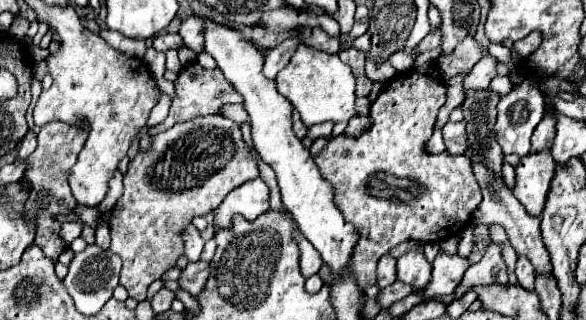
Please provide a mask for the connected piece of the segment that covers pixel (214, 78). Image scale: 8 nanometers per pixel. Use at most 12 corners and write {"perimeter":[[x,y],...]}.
{"perimeter":[[182,67],[170,113],[150,135],[198,115],[220,115],[242,95],[220,69]]}

